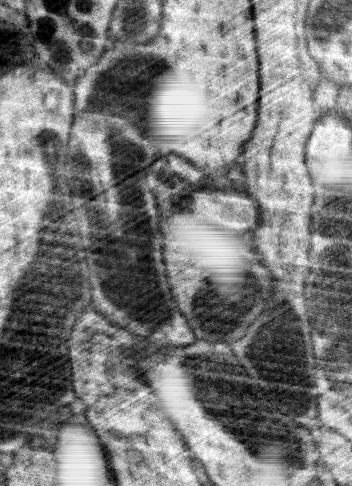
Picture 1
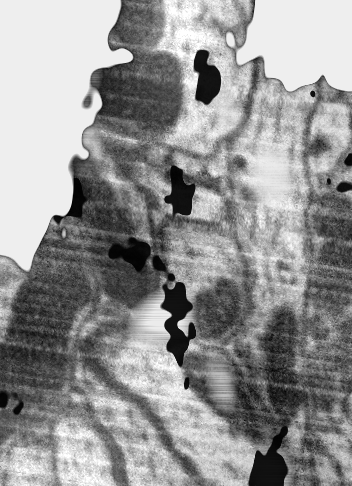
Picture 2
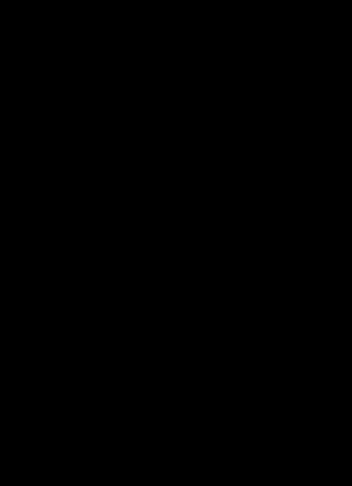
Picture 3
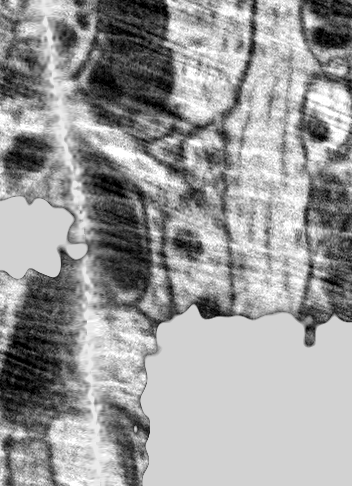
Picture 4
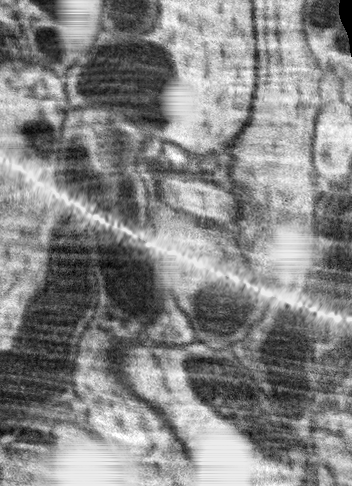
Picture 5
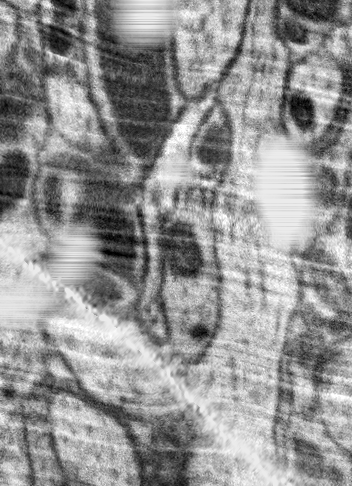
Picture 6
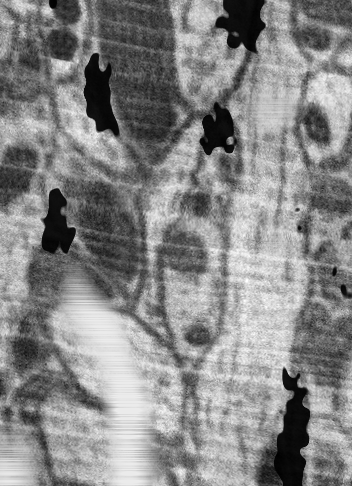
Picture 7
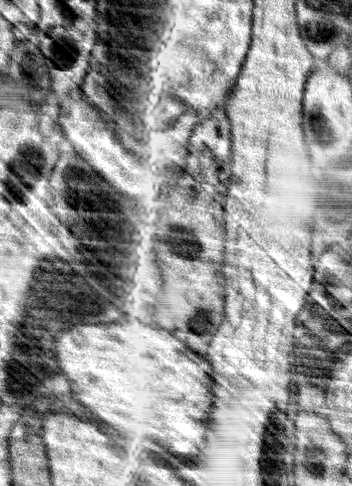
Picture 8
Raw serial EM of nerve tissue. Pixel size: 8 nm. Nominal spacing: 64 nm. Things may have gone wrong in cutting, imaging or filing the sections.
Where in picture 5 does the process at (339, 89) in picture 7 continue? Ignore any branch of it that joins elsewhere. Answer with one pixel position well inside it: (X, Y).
(339, 133)

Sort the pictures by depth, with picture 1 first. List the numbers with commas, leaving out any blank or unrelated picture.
1, 5, 2, 4, 8, 7, 6

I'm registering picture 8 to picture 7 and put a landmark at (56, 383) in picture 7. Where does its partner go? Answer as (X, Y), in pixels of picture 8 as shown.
(56, 398)

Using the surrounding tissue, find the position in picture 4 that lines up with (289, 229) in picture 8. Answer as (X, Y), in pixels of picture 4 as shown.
(283, 223)

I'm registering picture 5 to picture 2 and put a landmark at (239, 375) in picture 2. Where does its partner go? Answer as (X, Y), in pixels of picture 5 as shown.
(245, 378)

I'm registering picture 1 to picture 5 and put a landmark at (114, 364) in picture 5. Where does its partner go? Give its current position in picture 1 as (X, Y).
(113, 357)

